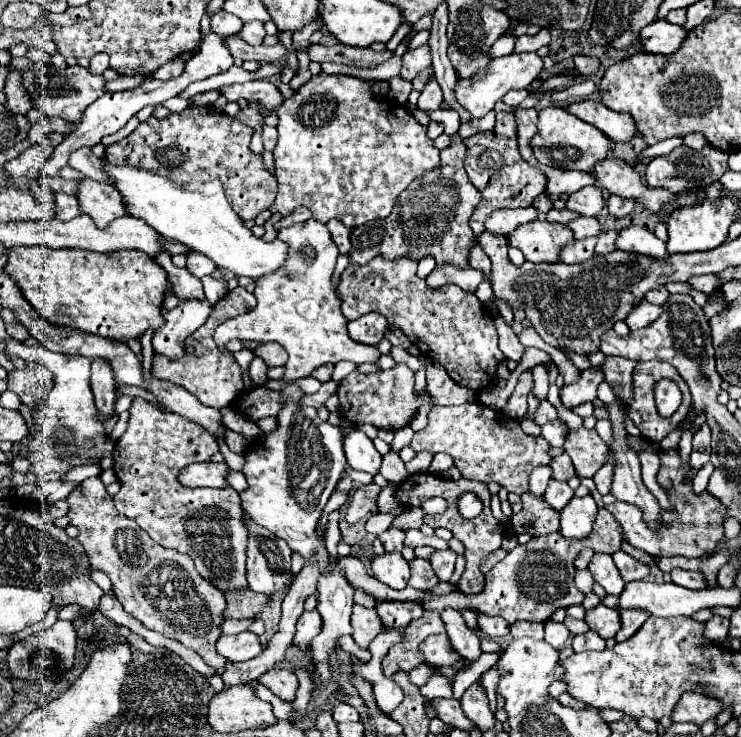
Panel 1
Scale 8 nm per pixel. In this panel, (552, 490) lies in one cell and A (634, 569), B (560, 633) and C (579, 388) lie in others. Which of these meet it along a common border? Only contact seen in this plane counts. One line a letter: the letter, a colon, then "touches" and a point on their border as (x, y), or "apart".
A: apart
B: apart
C: apart

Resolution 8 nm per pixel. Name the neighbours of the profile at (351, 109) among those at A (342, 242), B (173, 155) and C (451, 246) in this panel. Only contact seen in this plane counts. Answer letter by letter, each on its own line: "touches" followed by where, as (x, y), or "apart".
A: touches (340, 221)
B: touches (276, 191)
C: touches (401, 193)

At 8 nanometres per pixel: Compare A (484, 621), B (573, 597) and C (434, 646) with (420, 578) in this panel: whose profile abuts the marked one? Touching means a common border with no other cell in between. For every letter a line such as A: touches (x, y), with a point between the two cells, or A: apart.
A: apart
B: touches (416, 588)
C: apart

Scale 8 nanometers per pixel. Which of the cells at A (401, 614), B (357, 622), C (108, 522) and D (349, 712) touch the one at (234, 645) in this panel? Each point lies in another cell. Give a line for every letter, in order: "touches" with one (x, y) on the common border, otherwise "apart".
A: apart
B: apart
C: touches (218, 651)
D: apart

